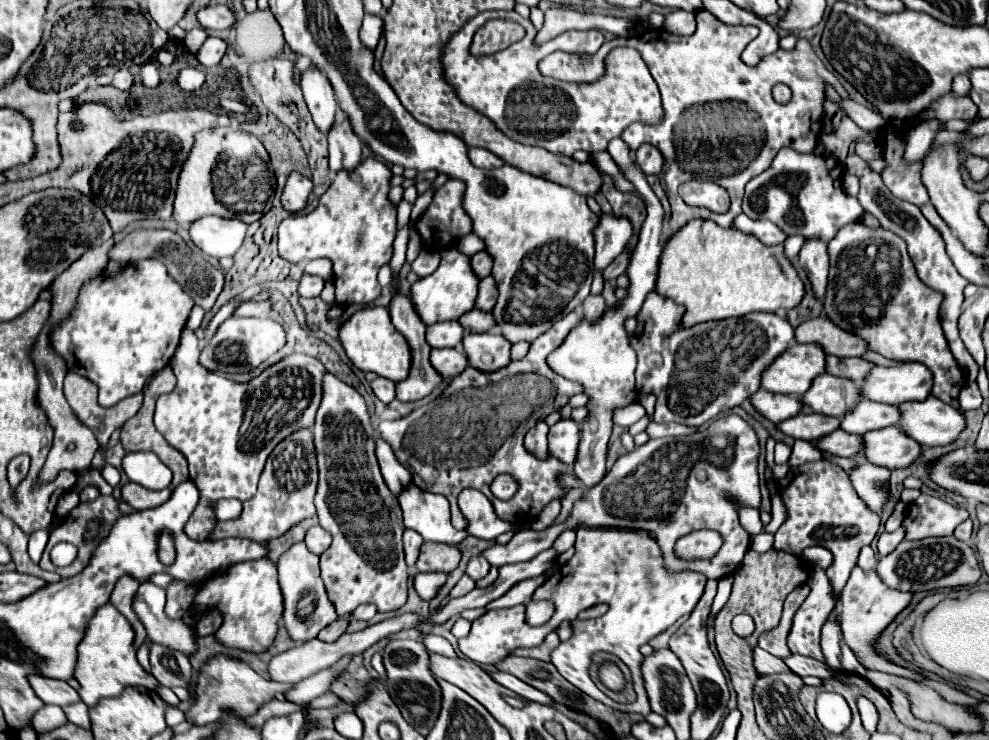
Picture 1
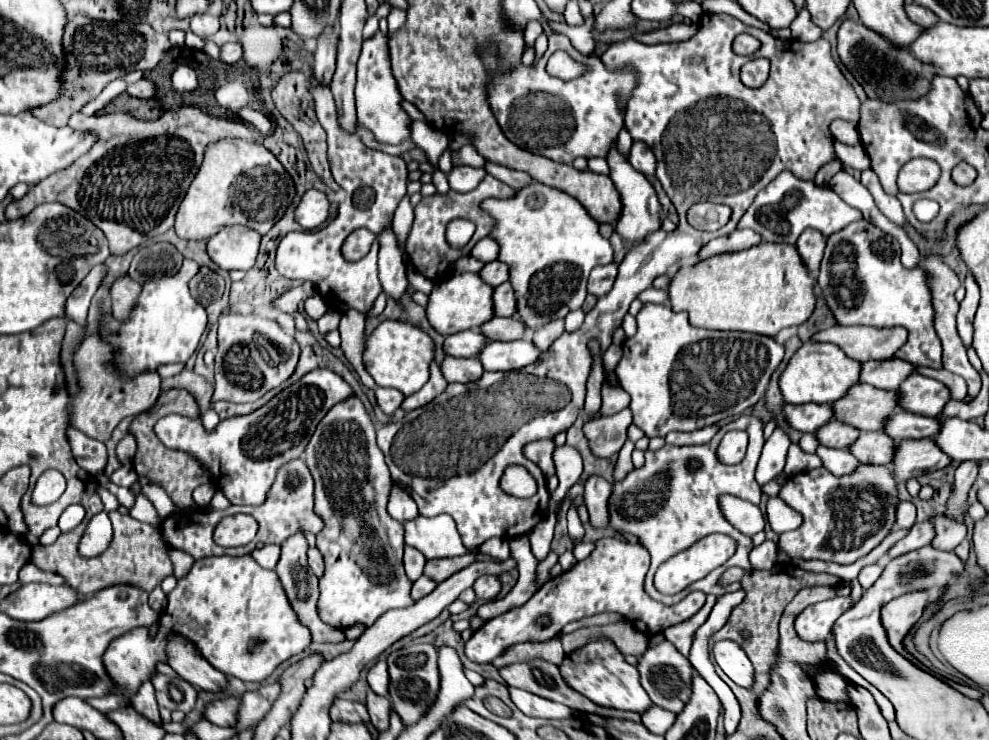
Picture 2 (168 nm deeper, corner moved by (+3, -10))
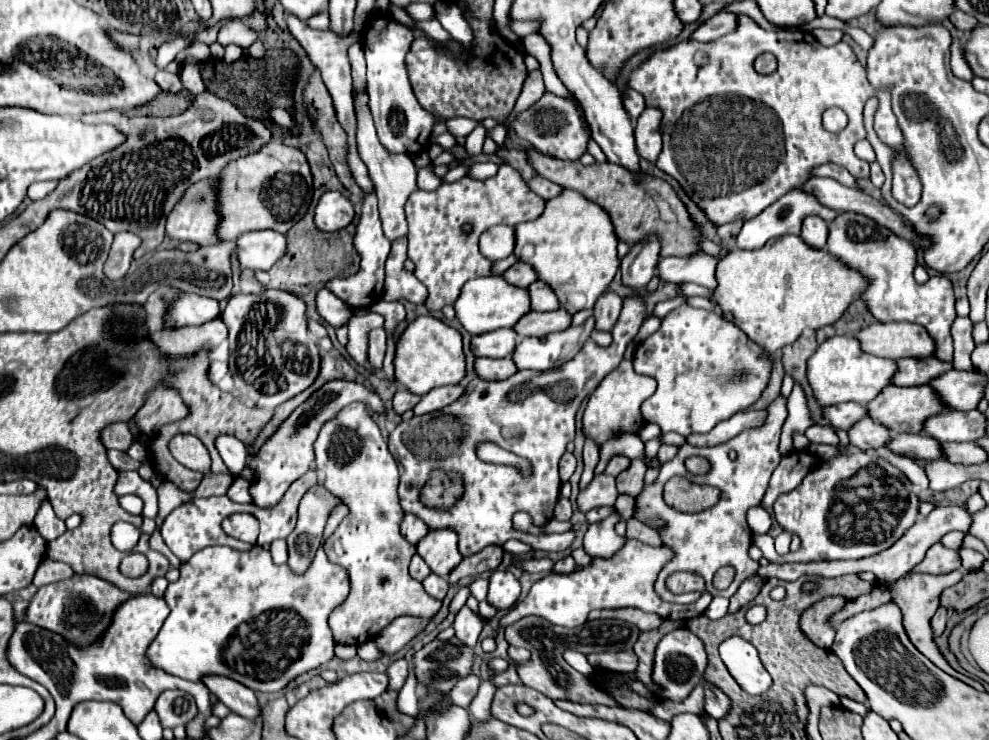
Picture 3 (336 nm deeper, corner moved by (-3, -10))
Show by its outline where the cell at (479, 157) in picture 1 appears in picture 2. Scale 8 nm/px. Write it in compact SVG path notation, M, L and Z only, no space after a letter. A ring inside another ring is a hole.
M486 162L484 170L486 170L486 174L490 174L490 176L498 178L500 182L512 186L514 190L518 190L518 188L522 188L522 186L532 182L532 178L528 174L512 170L512 168L506 168L506 166L500 166L500 164L494 164L494 162Z

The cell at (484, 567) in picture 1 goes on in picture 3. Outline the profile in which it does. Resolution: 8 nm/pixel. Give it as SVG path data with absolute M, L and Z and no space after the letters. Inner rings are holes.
M492 572L490 576L490 590L488 590L488 602L496 610L510 610L520 596L520 582L512 572Z

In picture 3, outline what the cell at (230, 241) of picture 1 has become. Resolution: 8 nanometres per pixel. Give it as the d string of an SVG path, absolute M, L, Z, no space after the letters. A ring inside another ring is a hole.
M276 230L248 232L238 238L238 258L242 268L270 270L286 250L286 234Z

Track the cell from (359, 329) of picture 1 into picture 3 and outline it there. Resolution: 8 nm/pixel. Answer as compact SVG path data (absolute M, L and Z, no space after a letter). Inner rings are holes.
M418 316L412 320L396 346L396 380L412 394L424 396L436 386L458 384L466 376L466 356L462 350L462 334L434 316Z

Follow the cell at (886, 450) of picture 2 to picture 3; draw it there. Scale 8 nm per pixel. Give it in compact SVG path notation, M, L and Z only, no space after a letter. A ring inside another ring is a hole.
M894 434L888 448L916 460L938 460L944 456L942 444L928 434Z

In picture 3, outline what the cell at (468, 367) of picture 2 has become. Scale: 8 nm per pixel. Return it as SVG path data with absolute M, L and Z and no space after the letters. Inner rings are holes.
M476 358L476 372L484 380L504 380L518 372L512 358Z

